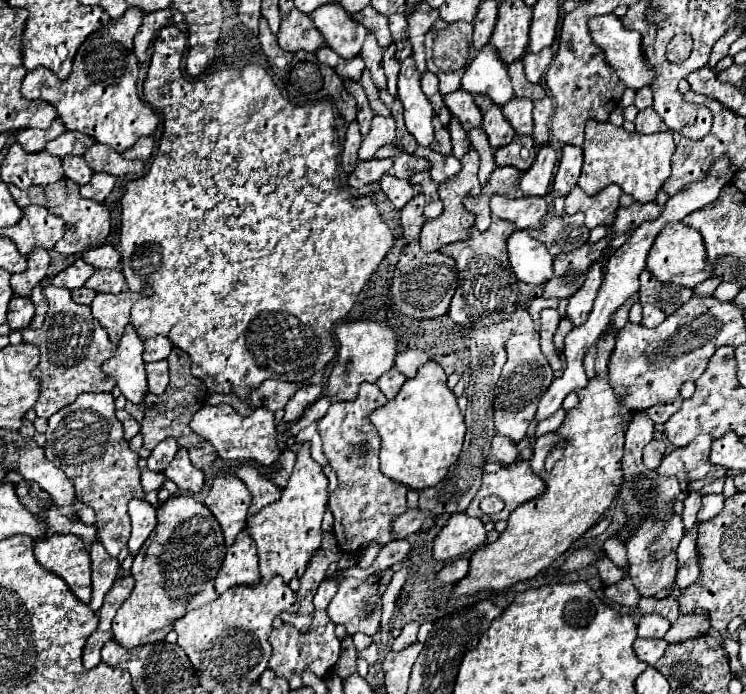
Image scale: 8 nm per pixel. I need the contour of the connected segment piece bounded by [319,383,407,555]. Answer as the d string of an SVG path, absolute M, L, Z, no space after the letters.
M363 383L355 401L331 403L327 415L319 421L323 453L337 473L339 485L329 497L329 509L335 517L335 537L341 551L357 555L371 543L385 545L393 541L393 519L407 509L407 487L391 481L379 471L379 435L369 415L387 403L375 383Z

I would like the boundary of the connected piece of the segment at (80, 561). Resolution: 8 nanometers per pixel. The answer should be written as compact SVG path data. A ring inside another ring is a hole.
M51 535L35 543L35 559L59 575L79 601L91 601L91 563L81 537Z

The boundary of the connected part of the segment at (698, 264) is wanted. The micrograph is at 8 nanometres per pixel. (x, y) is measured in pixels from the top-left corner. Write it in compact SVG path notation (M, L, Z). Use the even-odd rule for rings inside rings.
M671 223L667 225L655 245L649 251L647 257L647 269L661 281L661 283L679 283L683 287L695 289L701 281L711 277L711 269L707 265L707 253L703 245L703 237L699 231L683 225L683 223Z

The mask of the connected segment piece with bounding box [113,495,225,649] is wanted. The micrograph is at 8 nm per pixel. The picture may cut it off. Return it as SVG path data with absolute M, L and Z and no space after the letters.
M183 495L161 503L155 533L133 559L131 575L135 577L135 589L113 619L113 639L125 649L165 641L179 617L217 599L213 581L223 557L225 541L221 527L203 503Z

